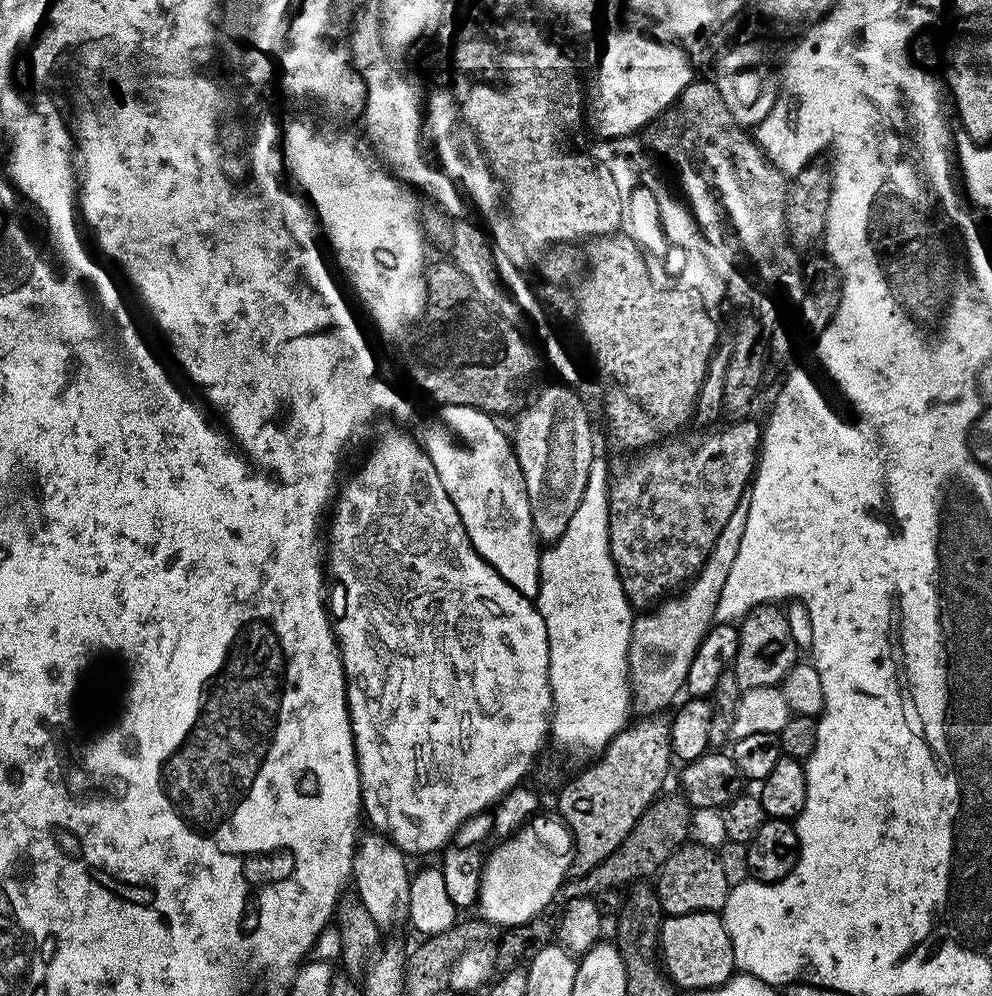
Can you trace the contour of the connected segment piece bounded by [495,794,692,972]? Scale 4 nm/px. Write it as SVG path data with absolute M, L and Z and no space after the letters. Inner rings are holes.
M681 795L657 797L643 812L642 818L634 826L634 830L627 835L623 843L614 854L610 854L586 875L573 877L564 883L556 893L555 901L550 902L543 912L522 926L509 927L496 942L496 966L505 972L516 966L516 962L529 960L544 947L551 945L563 916L563 904L573 900L585 900L599 896L612 888L624 886L630 882L642 882L644 878L655 877L659 869L667 862L672 853L687 841L691 831L692 810L688 802ZM561 902L561 904L560 904ZM499 940L499 941L498 941Z

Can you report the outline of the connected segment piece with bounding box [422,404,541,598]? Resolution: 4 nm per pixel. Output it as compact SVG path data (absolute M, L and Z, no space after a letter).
M446 404L432 420L432 425L422 435L422 447L432 463L432 473L438 478L440 489L450 498L454 510L468 535L468 542L486 563L504 581L523 596L535 597L539 590L539 560L541 549L536 548L530 506L524 485L514 471L512 442L507 431L495 424L493 417L474 406Z

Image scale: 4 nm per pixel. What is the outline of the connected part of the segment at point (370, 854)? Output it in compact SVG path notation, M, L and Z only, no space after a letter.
M365 833L357 843L352 863L352 886L355 895L369 911L370 918L382 932L388 932L388 929L407 917L411 875L406 866L406 854L381 833L369 833Z

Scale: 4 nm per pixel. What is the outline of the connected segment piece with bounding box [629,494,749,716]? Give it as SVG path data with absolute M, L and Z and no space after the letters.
M745 494L738 500L722 533L715 539L699 574L689 581L685 590L635 617L630 638L629 683L636 712L638 710L648 716L661 713L666 704L683 691L693 656L715 621L718 598L737 557L748 513L749 498Z

